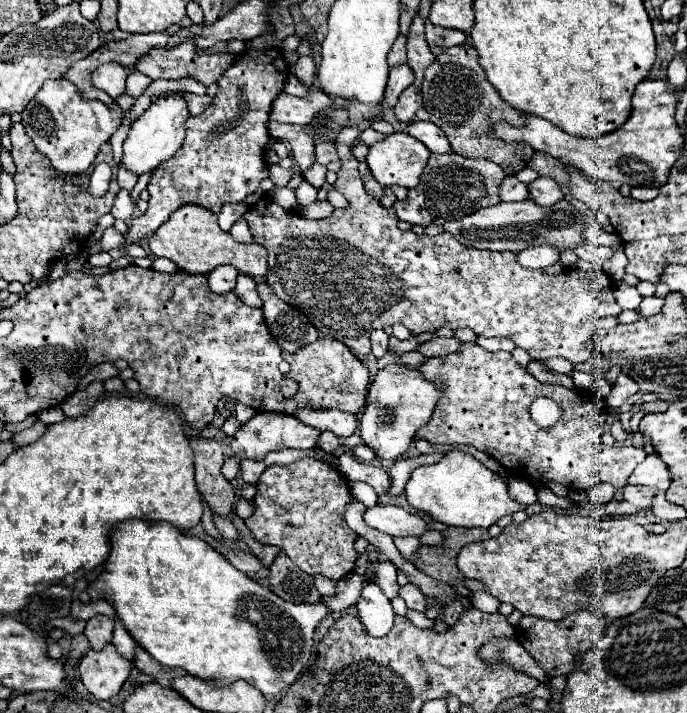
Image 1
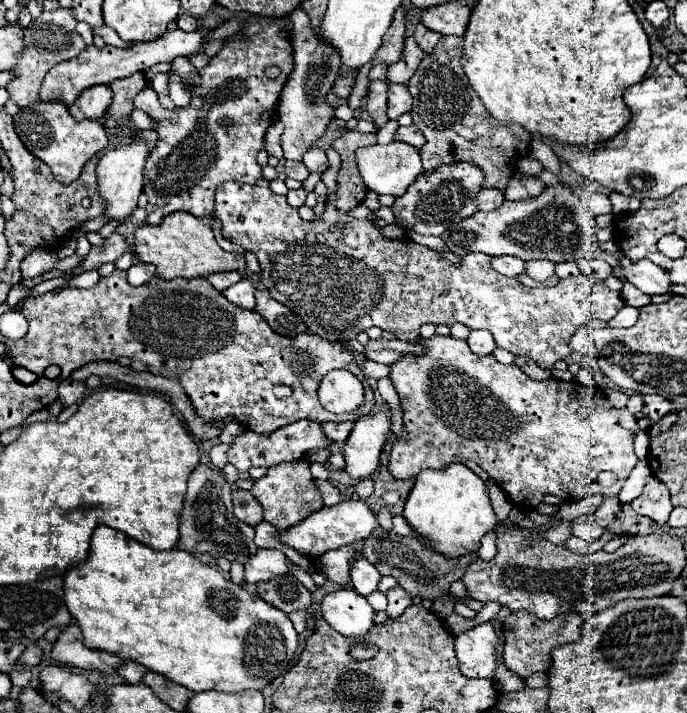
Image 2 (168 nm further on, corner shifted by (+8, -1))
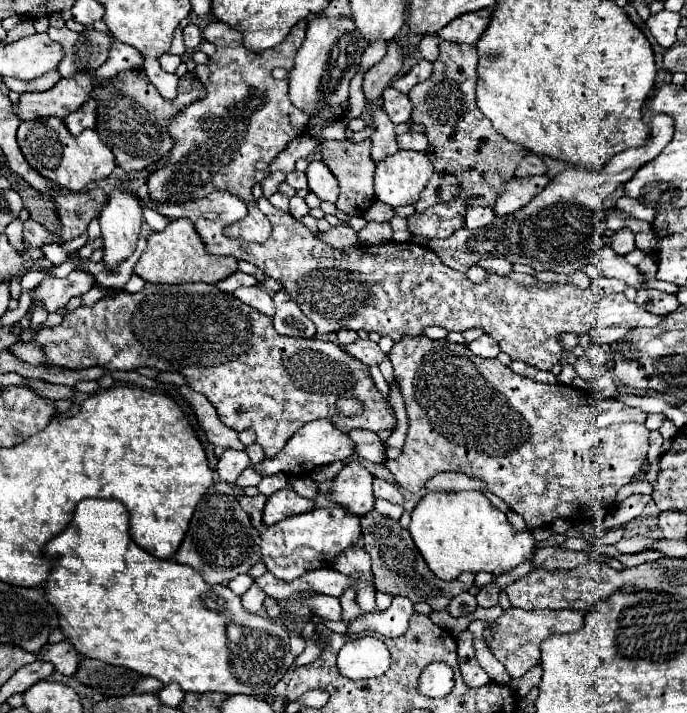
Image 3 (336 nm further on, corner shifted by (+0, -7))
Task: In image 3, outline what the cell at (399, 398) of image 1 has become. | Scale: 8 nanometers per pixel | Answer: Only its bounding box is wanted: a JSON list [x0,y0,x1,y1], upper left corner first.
[329,461,375,515]

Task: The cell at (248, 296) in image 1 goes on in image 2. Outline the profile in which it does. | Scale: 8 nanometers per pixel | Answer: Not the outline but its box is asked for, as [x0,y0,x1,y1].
[223,279,255,309]

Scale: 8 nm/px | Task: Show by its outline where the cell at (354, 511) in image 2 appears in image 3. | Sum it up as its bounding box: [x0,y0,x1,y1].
[261,507,361,581]

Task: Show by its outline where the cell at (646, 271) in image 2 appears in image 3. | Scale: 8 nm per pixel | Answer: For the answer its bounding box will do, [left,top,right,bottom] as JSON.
[589,246,643,289]

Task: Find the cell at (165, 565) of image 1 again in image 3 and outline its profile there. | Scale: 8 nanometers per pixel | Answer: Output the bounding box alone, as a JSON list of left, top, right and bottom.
[43,499,293,695]

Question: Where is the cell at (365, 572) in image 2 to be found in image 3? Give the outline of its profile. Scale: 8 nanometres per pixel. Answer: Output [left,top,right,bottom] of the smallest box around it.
[331,547,371,579]

